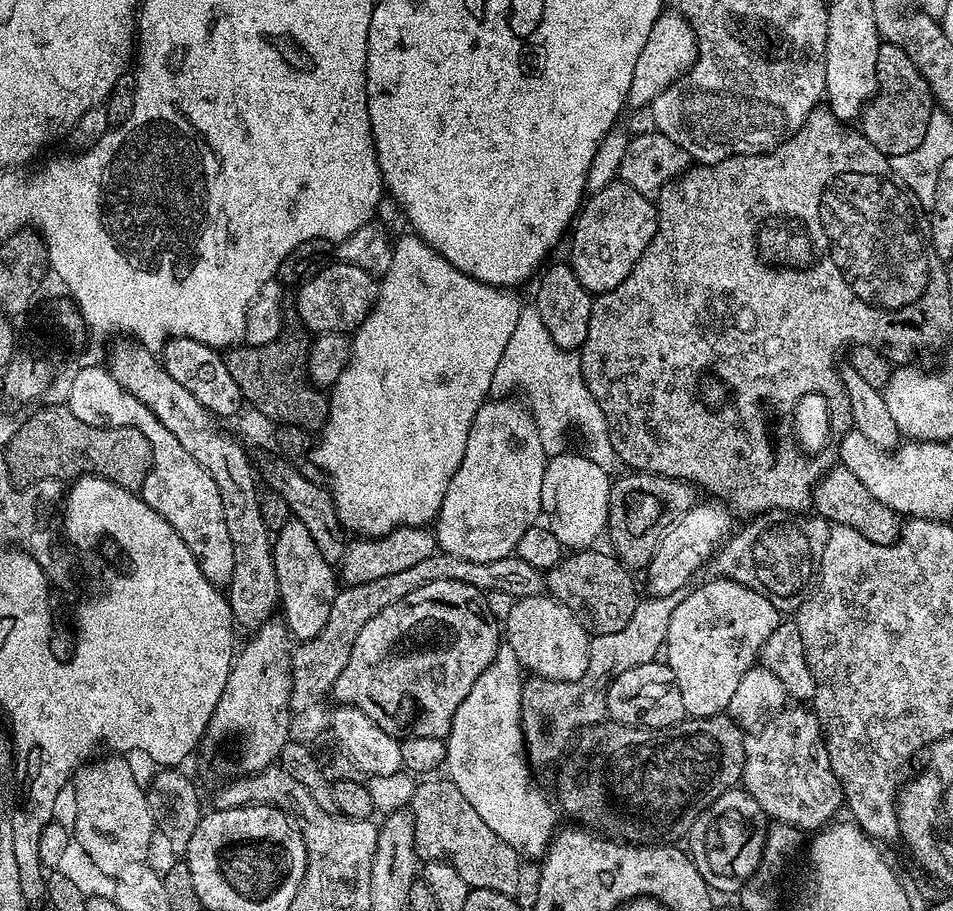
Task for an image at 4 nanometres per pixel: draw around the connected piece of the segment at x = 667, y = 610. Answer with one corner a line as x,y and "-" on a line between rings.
648,596
637,603
630,622
622,630
614,634
592,636
588,642
590,658
588,665
592,668
616,668
616,676
626,670
634,670
634,666
651,664
661,655
668,639
670,618
678,606
681,597
675,596

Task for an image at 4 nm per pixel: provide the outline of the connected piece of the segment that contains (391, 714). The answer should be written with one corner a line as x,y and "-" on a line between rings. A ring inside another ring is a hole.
439,580
430,582
430,586
418,586
414,594
406,594
406,598
394,602
394,606
386,606
378,614
369,616
358,638
354,638
354,650
350,650
346,670
332,683
331,699
336,699
337,705
353,704
362,714
374,718
391,736
444,740
458,706
479,675
494,661
502,645
501,629
492,628
476,601
481,596
479,588
466,582

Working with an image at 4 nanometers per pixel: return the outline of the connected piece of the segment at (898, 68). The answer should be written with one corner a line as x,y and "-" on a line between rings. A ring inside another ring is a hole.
887,42
881,43
876,67
876,95
865,104
858,117
859,131
883,156
901,156
914,151
922,143
933,110
932,91
914,62
910,62
906,50

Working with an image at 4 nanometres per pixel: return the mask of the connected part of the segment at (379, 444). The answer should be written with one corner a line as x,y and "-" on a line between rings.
400,234
392,245
393,258
390,268
379,277
380,293
376,305
368,311
368,317
361,322
350,336
348,364
342,370
328,396
328,421
318,433
316,448
311,449
310,458
320,467
326,477
327,487
332,493
332,501
338,510
338,518
349,533
359,534
364,538
384,536
395,528
419,528
435,521
440,513
442,498
446,498
446,490
450,486
450,478
458,470
462,458
466,454
466,442
472,429
478,410
489,399
494,382
494,370
498,370
498,362
506,351
506,342
514,334
514,326
518,326
518,318
522,311
522,303
515,296
515,291
507,288
495,288
493,284
483,284
466,274
462,274
438,250
434,250
415,234

